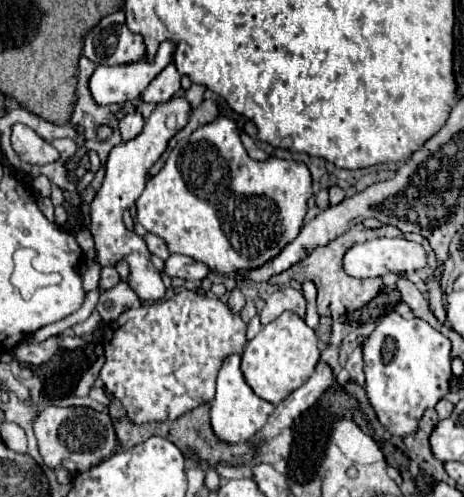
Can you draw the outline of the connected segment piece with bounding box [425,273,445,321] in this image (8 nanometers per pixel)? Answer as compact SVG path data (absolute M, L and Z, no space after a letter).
M435 273L435 279L427 281L427 287L429 291L425 293L425 297L429 297L429 303L431 303L431 309L433 313L437 315L439 321L445 321L445 309L441 307L441 285L439 285L439 273Z

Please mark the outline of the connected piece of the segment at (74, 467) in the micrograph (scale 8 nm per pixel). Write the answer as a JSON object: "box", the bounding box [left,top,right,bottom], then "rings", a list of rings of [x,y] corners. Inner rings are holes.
{"box":[33,405,119,473],"rings":[[[49,405],[33,417],[33,431],[43,461],[53,469],[63,467],[71,473],[89,471],[89,467],[95,467],[119,451],[119,439],[115,435],[109,413],[99,413],[89,407]]]}

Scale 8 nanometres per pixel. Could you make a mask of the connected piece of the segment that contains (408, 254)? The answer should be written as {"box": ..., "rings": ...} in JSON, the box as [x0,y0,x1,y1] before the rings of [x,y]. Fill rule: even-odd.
{"box":[343,239,427,277],"rings":[[[373,239],[351,247],[343,257],[345,271],[353,277],[383,277],[387,273],[417,271],[427,265],[423,245],[407,239]]]}

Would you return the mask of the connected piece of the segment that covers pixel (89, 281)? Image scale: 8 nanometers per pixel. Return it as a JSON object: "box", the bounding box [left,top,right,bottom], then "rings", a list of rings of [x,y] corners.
{"box":[82,258,102,293],"rings":[[[95,258],[88,260],[85,266],[86,270],[82,276],[82,281],[85,291],[88,293],[98,286],[102,267],[96,262]]]}

